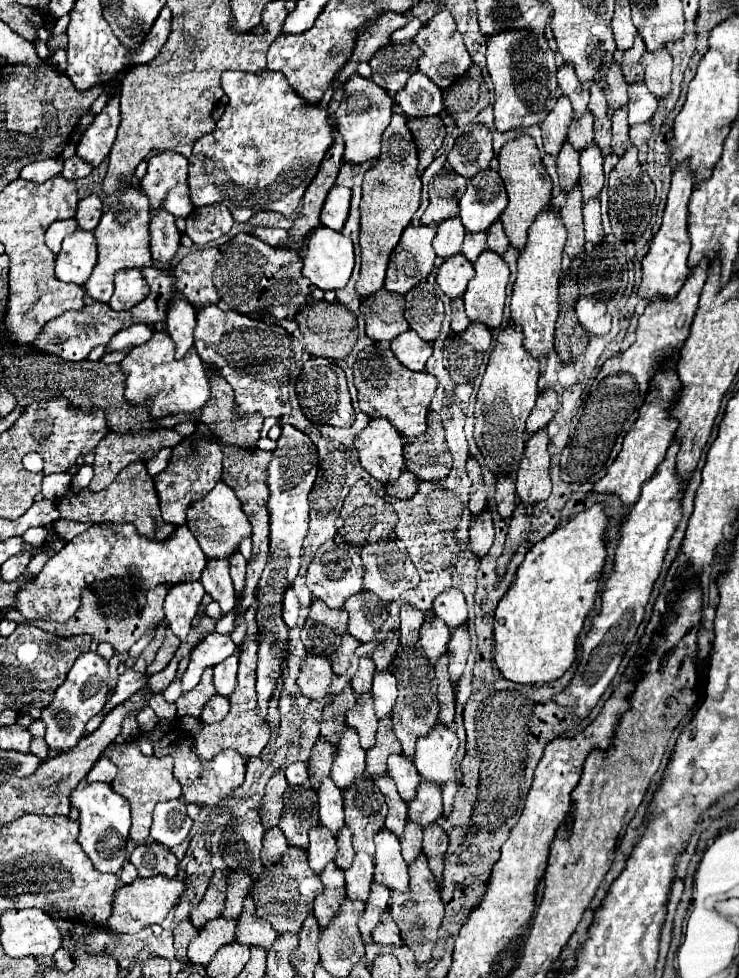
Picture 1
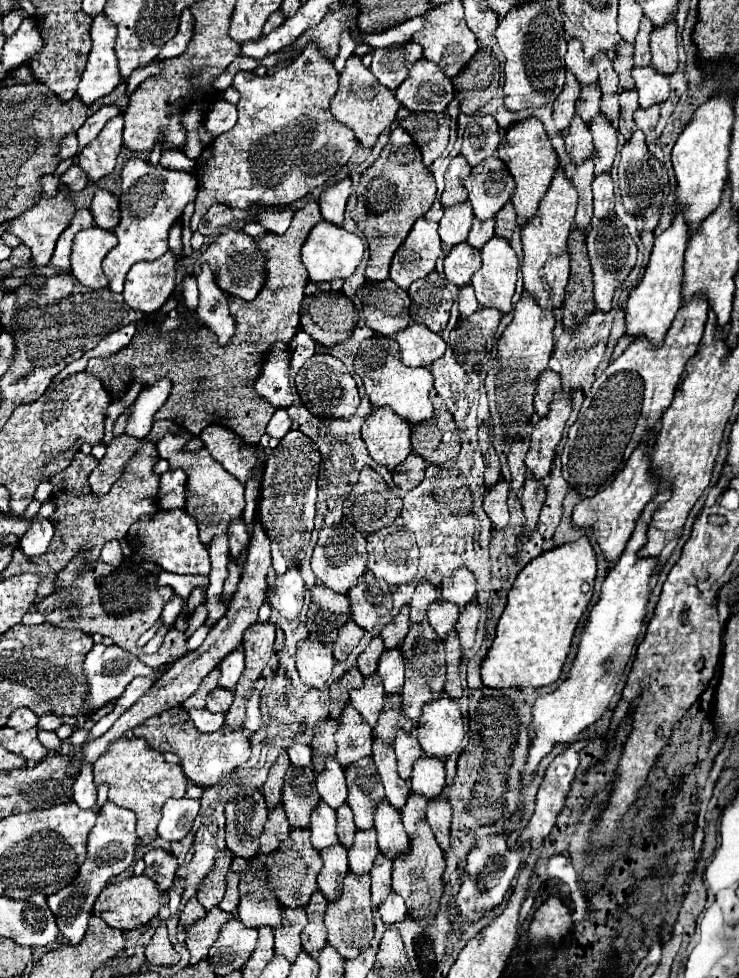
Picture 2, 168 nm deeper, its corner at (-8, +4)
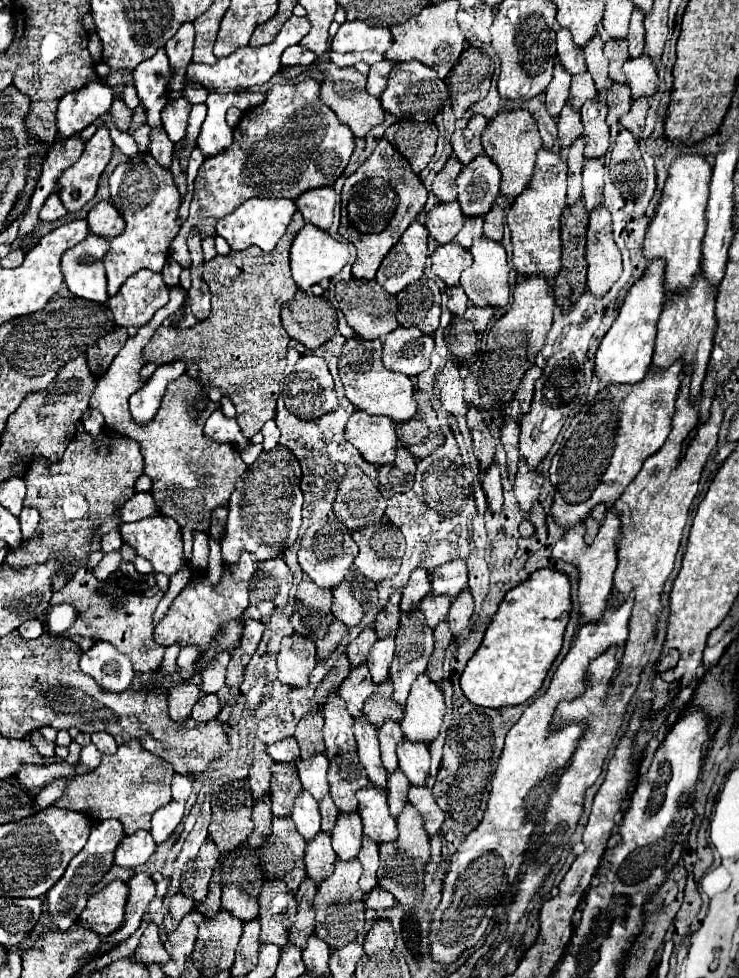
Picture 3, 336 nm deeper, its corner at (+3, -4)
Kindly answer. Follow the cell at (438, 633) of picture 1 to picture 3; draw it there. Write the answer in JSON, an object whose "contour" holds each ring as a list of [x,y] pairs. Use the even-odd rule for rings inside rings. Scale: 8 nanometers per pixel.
{"contour":[[[429,592],[421,602],[419,602],[419,608],[421,612],[425,614],[425,620],[431,628],[437,626],[437,622],[445,620],[447,618],[447,612],[449,612],[449,606],[451,606],[451,598],[449,596],[437,596],[433,592]]]}

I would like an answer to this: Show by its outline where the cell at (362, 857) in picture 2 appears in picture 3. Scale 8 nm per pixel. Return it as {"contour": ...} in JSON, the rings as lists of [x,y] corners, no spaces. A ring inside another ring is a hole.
{"contour":[[[357,812],[353,814],[339,814],[335,828],[331,830],[333,836],[333,850],[341,860],[351,860],[357,856],[361,848],[363,826]]]}

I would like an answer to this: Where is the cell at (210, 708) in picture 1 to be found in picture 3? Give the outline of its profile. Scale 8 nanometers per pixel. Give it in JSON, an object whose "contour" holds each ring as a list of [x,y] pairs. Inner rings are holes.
{"contour":[[[203,694],[197,704],[193,706],[193,714],[191,718],[197,720],[197,722],[207,722],[207,720],[213,720],[217,714],[219,714],[219,698],[217,694]]]}

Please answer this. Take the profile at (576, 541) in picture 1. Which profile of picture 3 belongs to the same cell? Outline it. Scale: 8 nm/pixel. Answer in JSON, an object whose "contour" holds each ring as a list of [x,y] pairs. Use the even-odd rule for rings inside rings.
{"contour":[[[549,568],[537,570],[531,574],[527,582],[509,590],[503,602],[499,604],[491,624],[487,626],[481,646],[471,656],[467,668],[461,674],[461,690],[469,698],[469,702],[485,708],[503,708],[523,704],[525,700],[529,700],[541,688],[547,670],[551,668],[553,660],[561,650],[563,632],[569,622],[569,612],[571,612],[571,584],[569,578],[557,570]]]}

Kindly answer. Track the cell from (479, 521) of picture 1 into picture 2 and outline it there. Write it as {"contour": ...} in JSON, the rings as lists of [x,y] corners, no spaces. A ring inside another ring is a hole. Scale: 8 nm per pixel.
{"contour":[[[500,480],[492,490],[488,490],[486,498],[484,498],[484,512],[488,514],[488,518],[492,520],[494,530],[500,530],[508,524],[508,484],[506,480]]]}

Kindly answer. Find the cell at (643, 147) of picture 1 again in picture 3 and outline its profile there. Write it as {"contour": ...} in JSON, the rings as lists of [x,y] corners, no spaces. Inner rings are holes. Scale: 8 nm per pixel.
{"contour":[[[639,98],[637,102],[633,102],[631,110],[619,120],[629,132],[633,132],[635,136],[641,136],[643,132],[643,126],[645,126],[645,116],[647,116],[647,110],[649,110],[649,104],[647,104],[647,98]]]}

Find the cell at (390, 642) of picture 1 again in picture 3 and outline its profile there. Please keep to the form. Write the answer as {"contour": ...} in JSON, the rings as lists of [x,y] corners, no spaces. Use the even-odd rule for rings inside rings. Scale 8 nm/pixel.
{"contour":[[[395,590],[389,598],[389,602],[385,604],[385,608],[377,614],[375,620],[375,630],[377,636],[387,636],[387,634],[395,634],[397,626],[399,626],[399,600],[401,600],[401,590]]]}

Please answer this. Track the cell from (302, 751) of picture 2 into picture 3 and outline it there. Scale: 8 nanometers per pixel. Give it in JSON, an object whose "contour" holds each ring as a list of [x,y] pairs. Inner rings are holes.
{"contour":[[[291,736],[291,738],[285,738],[285,740],[273,742],[273,744],[267,746],[267,754],[269,754],[275,762],[295,762],[295,760],[299,758],[297,740]]]}

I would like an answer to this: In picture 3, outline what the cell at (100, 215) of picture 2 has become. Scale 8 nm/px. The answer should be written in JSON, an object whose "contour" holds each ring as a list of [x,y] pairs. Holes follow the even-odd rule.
{"contour":[[[99,202],[97,206],[93,206],[87,214],[87,224],[93,234],[107,240],[119,236],[125,230],[125,220],[111,202]]]}

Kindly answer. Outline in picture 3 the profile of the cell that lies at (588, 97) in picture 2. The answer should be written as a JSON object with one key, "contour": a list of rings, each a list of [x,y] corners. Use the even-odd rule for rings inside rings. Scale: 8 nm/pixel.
{"contour":[[[589,72],[573,76],[573,80],[571,80],[571,94],[569,94],[569,104],[573,104],[573,108],[579,110],[581,104],[585,100],[595,98],[595,94],[597,94],[595,82],[593,82],[593,78],[591,78]]]}

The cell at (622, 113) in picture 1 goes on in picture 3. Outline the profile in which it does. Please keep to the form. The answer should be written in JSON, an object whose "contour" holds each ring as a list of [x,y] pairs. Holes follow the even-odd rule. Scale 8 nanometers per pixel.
{"contour":[[[617,84],[615,90],[609,90],[609,114],[607,114],[607,122],[615,124],[633,104],[631,100],[631,90],[627,84]]]}

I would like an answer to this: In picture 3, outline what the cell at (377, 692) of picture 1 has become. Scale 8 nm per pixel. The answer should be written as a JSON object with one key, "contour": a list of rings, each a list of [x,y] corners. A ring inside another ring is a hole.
{"contour":[[[393,634],[379,638],[373,644],[373,650],[369,652],[369,658],[367,658],[367,666],[371,670],[375,684],[383,684],[383,680],[389,678],[389,666],[393,660],[393,652],[395,652],[395,636]]]}

